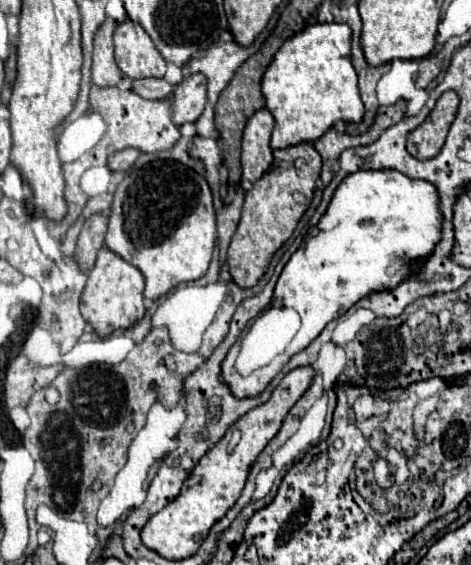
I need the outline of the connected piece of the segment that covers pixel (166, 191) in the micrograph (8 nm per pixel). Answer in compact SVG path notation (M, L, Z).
M171 160L131 170L115 190L105 244L145 276L145 298L157 300L181 282L201 278L215 248L215 210L207 180Z

